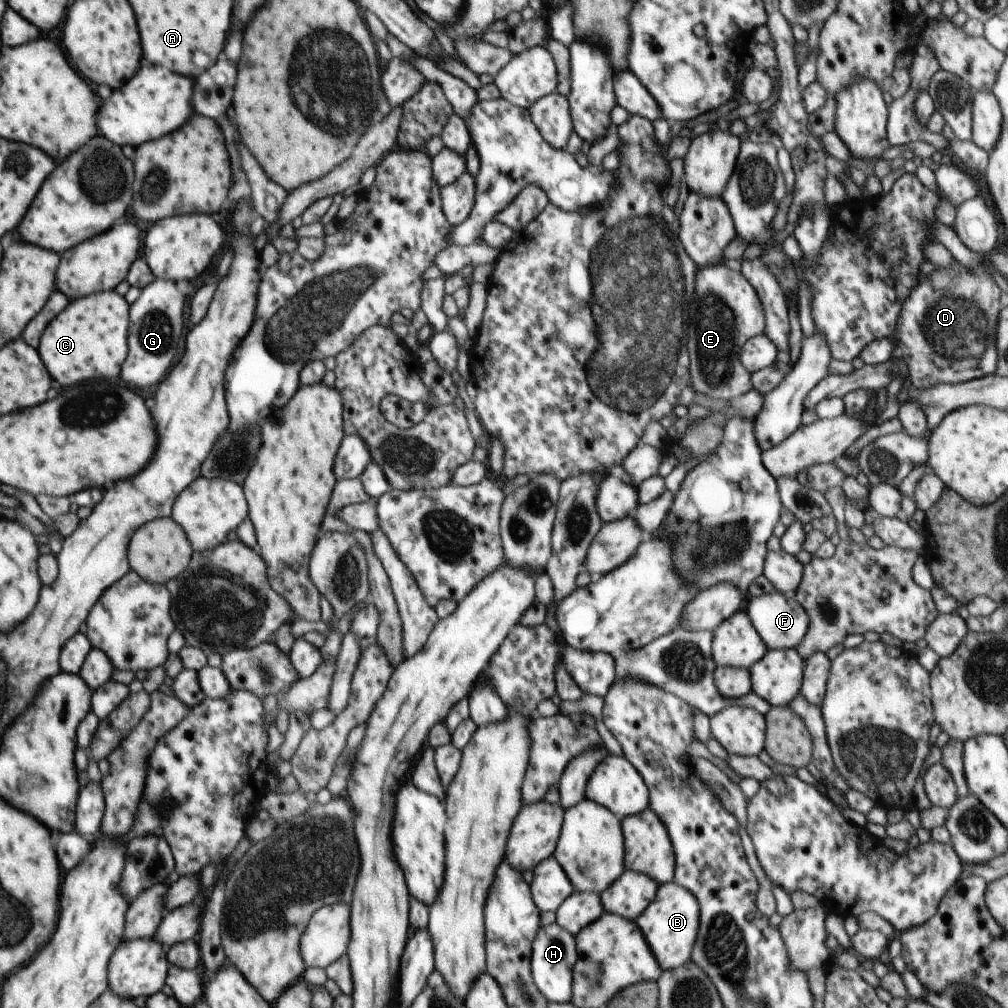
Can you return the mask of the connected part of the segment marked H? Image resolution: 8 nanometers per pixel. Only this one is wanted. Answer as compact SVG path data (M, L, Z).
M558 923L542 925L533 942L531 957L535 985L550 1003L570 1003L573 997L573 968L578 960L575 936Z

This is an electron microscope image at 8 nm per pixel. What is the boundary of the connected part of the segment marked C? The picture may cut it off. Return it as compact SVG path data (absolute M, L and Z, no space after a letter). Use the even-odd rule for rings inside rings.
M114 290L102 291L70 301L70 306L54 317L44 329L36 349L56 382L62 386L74 386L120 376L122 362L128 356L128 303Z

